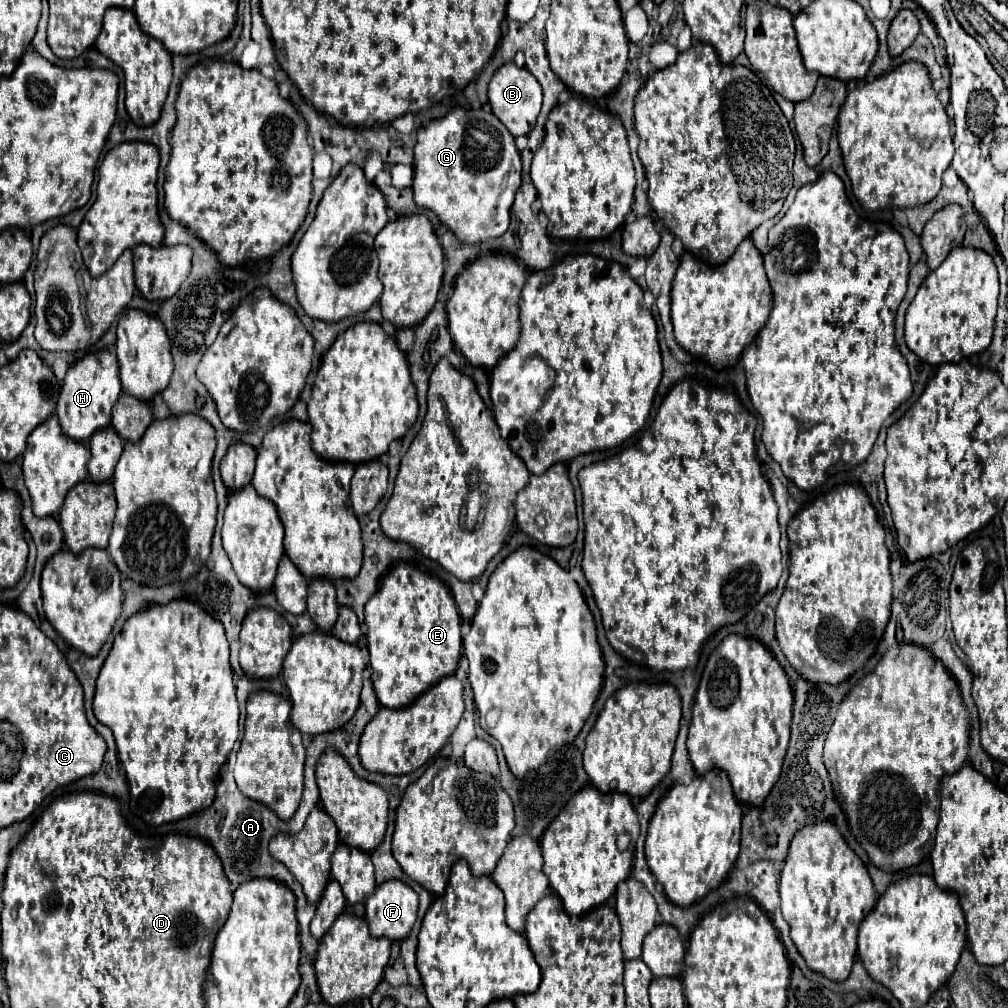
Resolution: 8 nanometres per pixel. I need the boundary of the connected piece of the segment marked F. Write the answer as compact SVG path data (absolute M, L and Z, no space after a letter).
M383 882L365 902L365 920L375 938L401 942L409 936L417 918L419 898L403 882Z

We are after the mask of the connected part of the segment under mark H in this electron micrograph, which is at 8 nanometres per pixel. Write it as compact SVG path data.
M101 350L77 360L67 371L57 402L57 416L63 426L63 432L71 440L83 442L91 438L93 432L111 426L112 410L119 394L121 394L121 382L119 382L119 364L115 352Z

